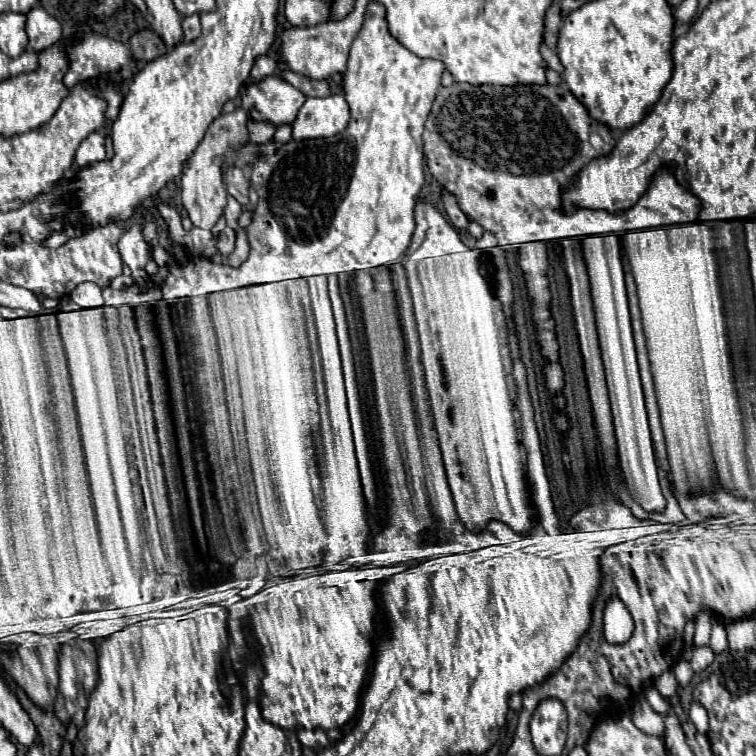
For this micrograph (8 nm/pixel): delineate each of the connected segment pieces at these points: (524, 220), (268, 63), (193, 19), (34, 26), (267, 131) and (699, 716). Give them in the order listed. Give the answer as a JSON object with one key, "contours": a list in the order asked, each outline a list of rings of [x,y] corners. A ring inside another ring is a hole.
{"contours":[[[[453,83],[437,91],[433,109],[423,131],[425,157],[431,175],[451,191],[463,213],[477,221],[483,229],[495,233],[499,245],[527,243],[527,241],[562,240],[565,237],[589,237],[605,233],[627,233],[649,227],[695,223],[699,213],[699,201],[685,187],[681,187],[671,169],[661,169],[647,193],[629,211],[609,215],[605,211],[579,209],[573,215],[561,211],[561,191],[571,183],[573,175],[591,159],[607,155],[615,147],[615,139],[607,127],[589,117],[587,109],[571,95],[565,85],[469,85]],[[597,133],[603,139],[603,147],[595,151],[589,137]]],[[[263,55],[263,57],[259,57],[259,59],[255,61],[255,65],[253,65],[251,81],[253,81],[253,83],[259,83],[259,81],[263,81],[265,77],[275,75],[275,73],[277,73],[277,63],[275,63],[275,59],[269,57],[269,55]]],[[[195,13],[195,15],[189,15],[189,17],[183,17],[183,39],[193,41],[199,33],[201,33],[199,15]]],[[[33,7],[27,13],[27,35],[29,35],[29,45],[35,51],[43,51],[55,43],[61,41],[61,23],[51,17],[43,7]]],[[[249,119],[247,129],[249,129],[249,141],[259,145],[259,143],[269,143],[273,139],[275,125],[265,123],[265,121],[253,121],[253,119]]],[[[693,703],[691,705],[691,713],[689,713],[693,725],[697,727],[699,733],[707,733],[709,731],[709,717],[707,717],[707,711],[705,707],[701,707],[701,703]]]]}

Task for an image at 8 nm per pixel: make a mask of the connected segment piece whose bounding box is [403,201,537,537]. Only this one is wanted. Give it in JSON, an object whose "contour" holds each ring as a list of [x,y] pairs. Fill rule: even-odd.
{"contour":[[[417,201],[415,221],[417,229],[407,251],[407,257],[411,259],[407,259],[403,267],[407,271],[409,291],[413,297],[415,321],[421,341],[421,361],[435,431],[439,437],[445,475],[455,501],[457,515],[461,517],[465,527],[475,533],[483,531],[489,521],[501,521],[509,525],[513,531],[517,531],[517,535],[525,537],[533,529],[533,519],[537,519],[537,507],[531,497],[527,475],[527,449],[523,443],[523,423],[517,407],[517,385],[513,377],[513,361],[507,343],[507,319],[501,301],[497,299],[491,287],[491,281],[481,273],[481,259],[485,251],[467,249],[459,237],[459,231],[431,203]]]}

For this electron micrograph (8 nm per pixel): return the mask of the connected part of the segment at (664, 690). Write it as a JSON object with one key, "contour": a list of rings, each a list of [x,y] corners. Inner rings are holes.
{"contour":[[[671,671],[661,673],[661,675],[653,681],[653,685],[659,689],[659,693],[663,695],[663,699],[669,699],[669,697],[677,691],[677,679],[675,679],[675,675],[673,675]]]}

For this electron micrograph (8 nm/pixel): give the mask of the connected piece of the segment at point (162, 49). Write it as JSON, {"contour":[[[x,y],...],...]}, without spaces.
{"contour":[[[145,29],[145,31],[139,31],[131,37],[131,53],[135,57],[135,61],[139,63],[149,63],[161,55],[167,53],[167,47],[163,43],[163,39],[151,31],[151,29]]]}

